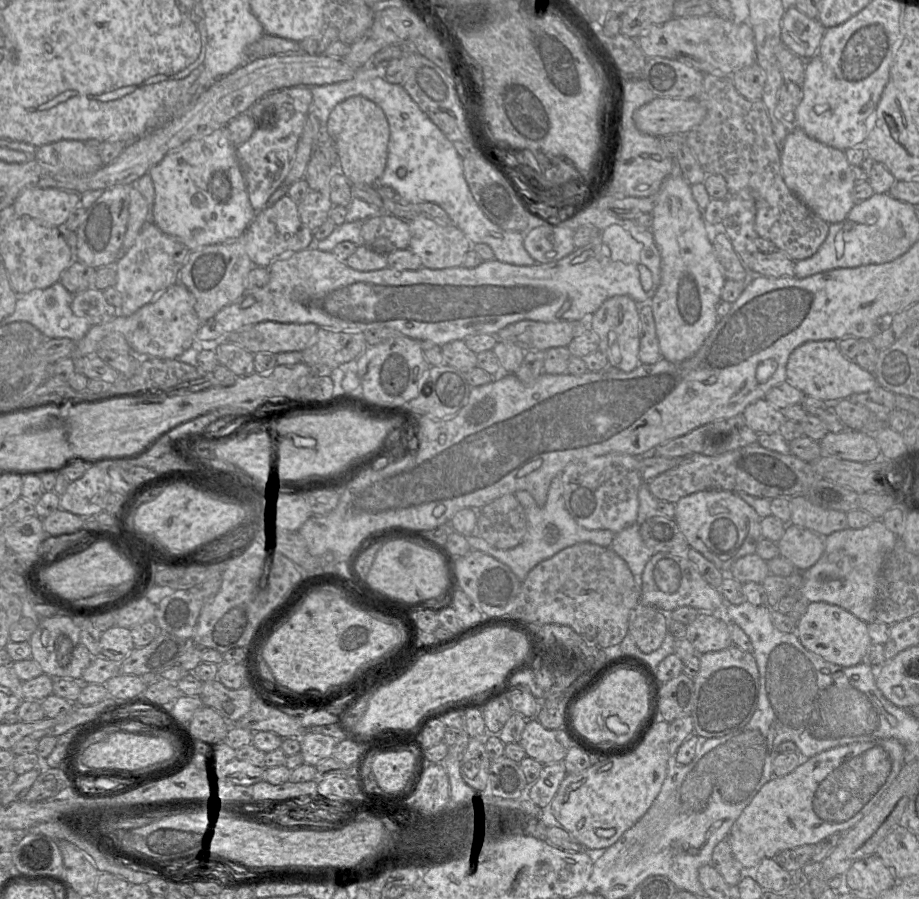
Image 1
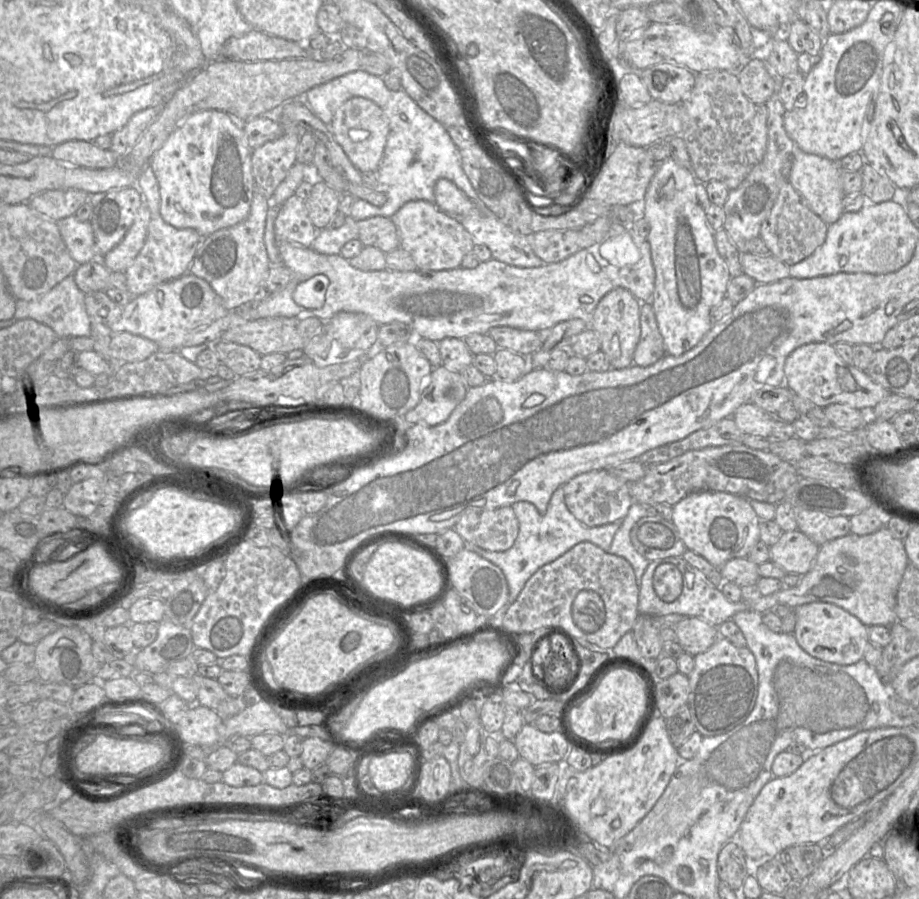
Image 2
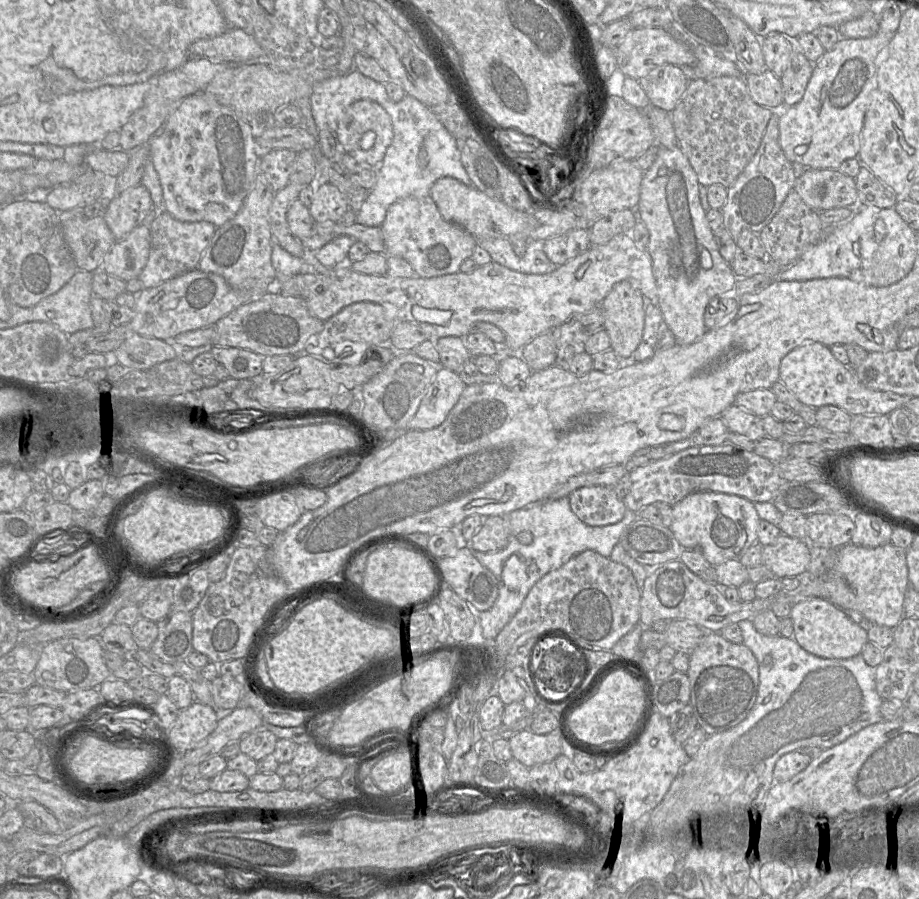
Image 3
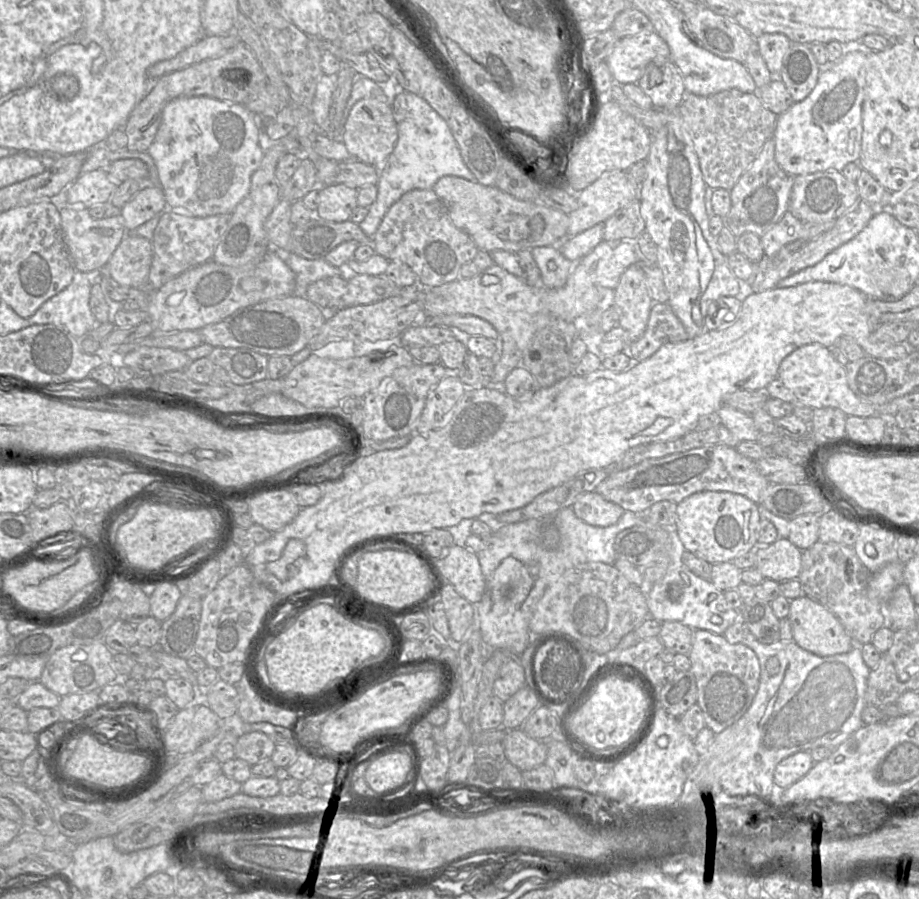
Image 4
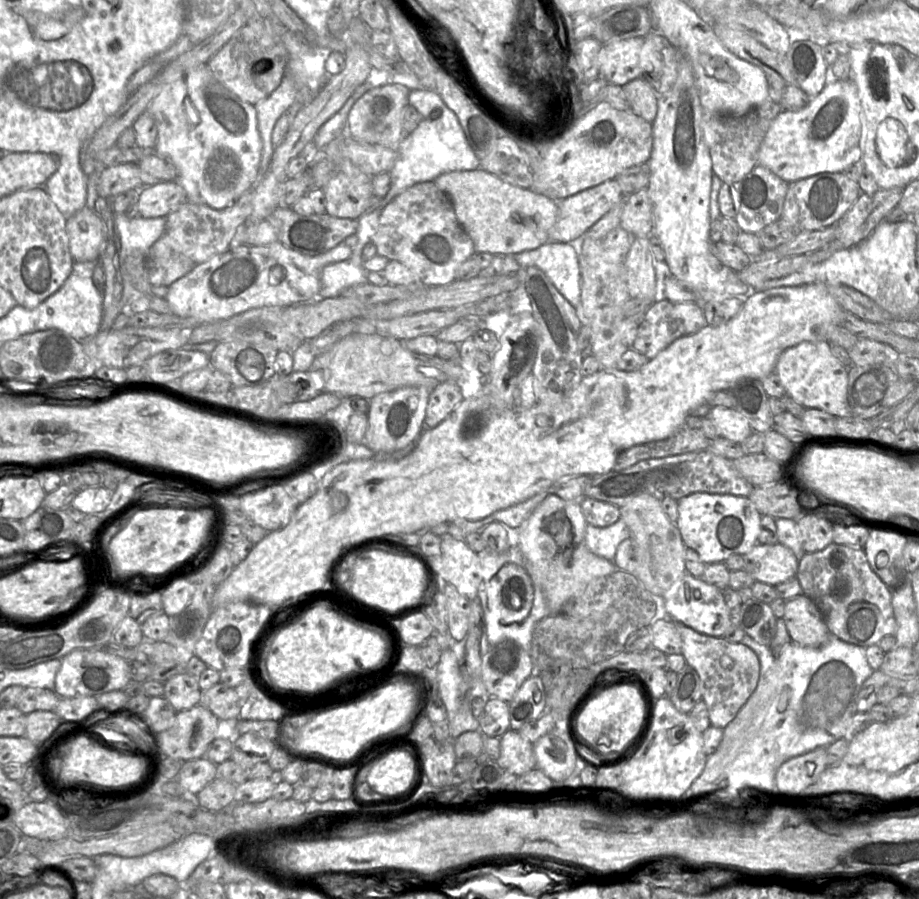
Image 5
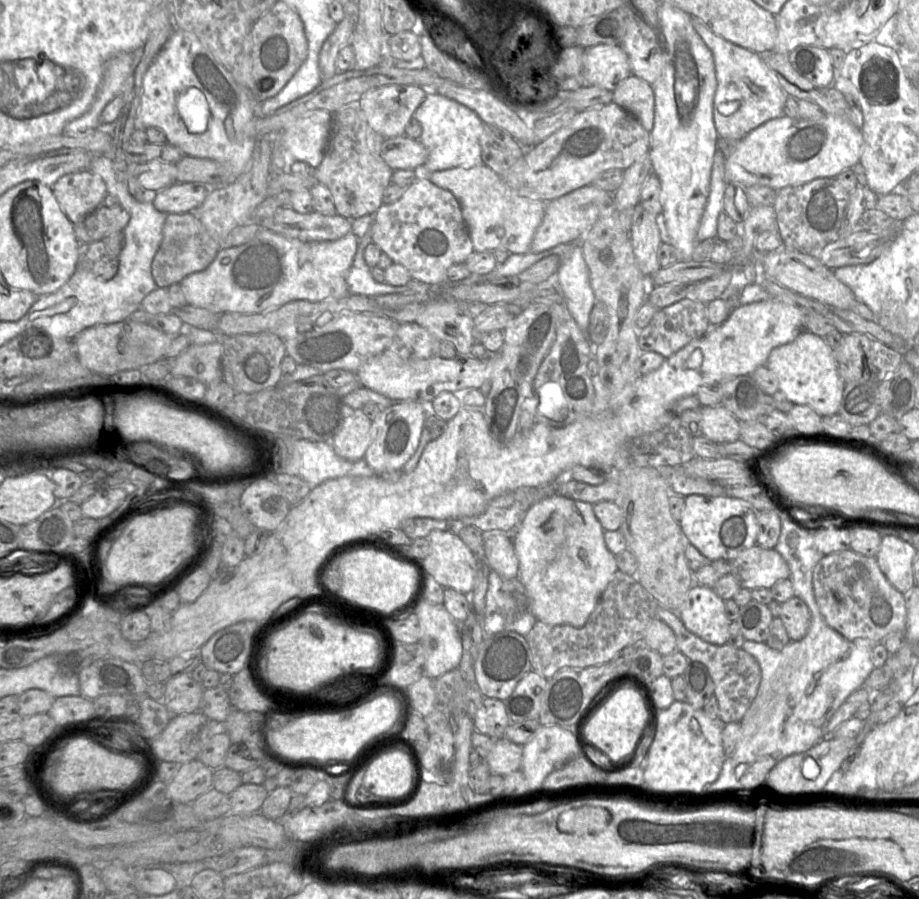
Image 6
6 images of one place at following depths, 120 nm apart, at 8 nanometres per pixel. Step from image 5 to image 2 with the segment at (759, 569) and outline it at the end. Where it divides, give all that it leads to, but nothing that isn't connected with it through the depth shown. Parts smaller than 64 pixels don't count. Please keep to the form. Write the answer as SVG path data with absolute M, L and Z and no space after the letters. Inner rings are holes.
M798 529L781 533L769 546L770 561L780 566L786 574L804 575L812 567L819 545Z

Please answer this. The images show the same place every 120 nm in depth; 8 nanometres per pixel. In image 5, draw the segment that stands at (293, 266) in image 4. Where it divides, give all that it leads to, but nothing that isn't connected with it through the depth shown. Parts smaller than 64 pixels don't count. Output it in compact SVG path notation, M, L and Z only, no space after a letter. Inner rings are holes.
M357 241L349 259L328 264L322 269L320 298L340 296L346 289L367 282L368 271L362 266L362 250Z

